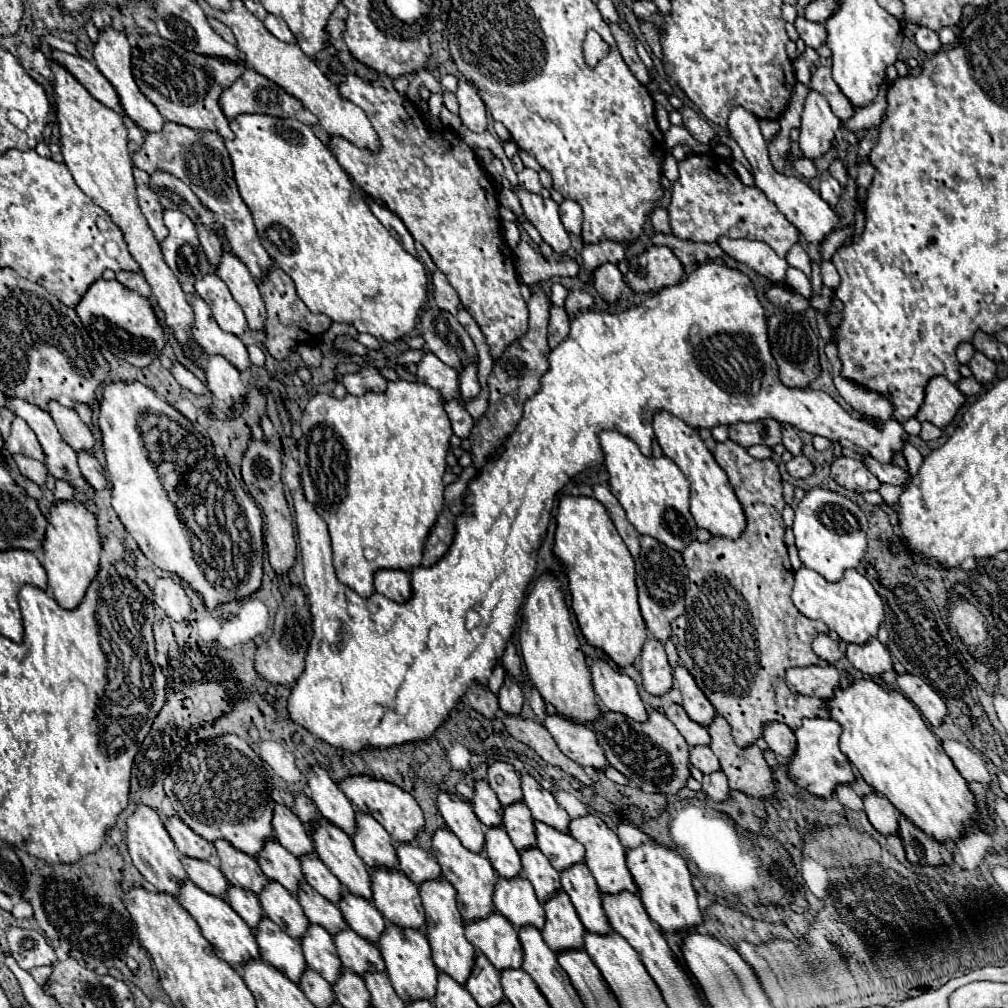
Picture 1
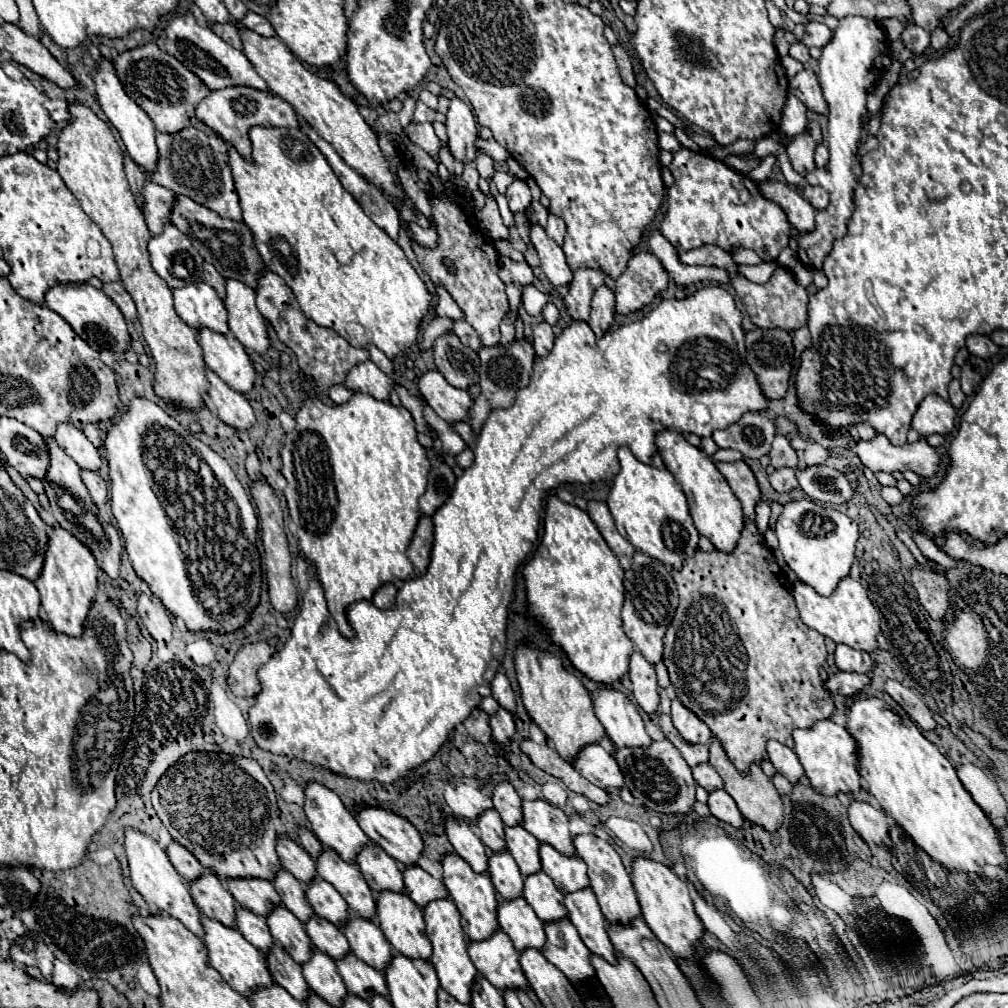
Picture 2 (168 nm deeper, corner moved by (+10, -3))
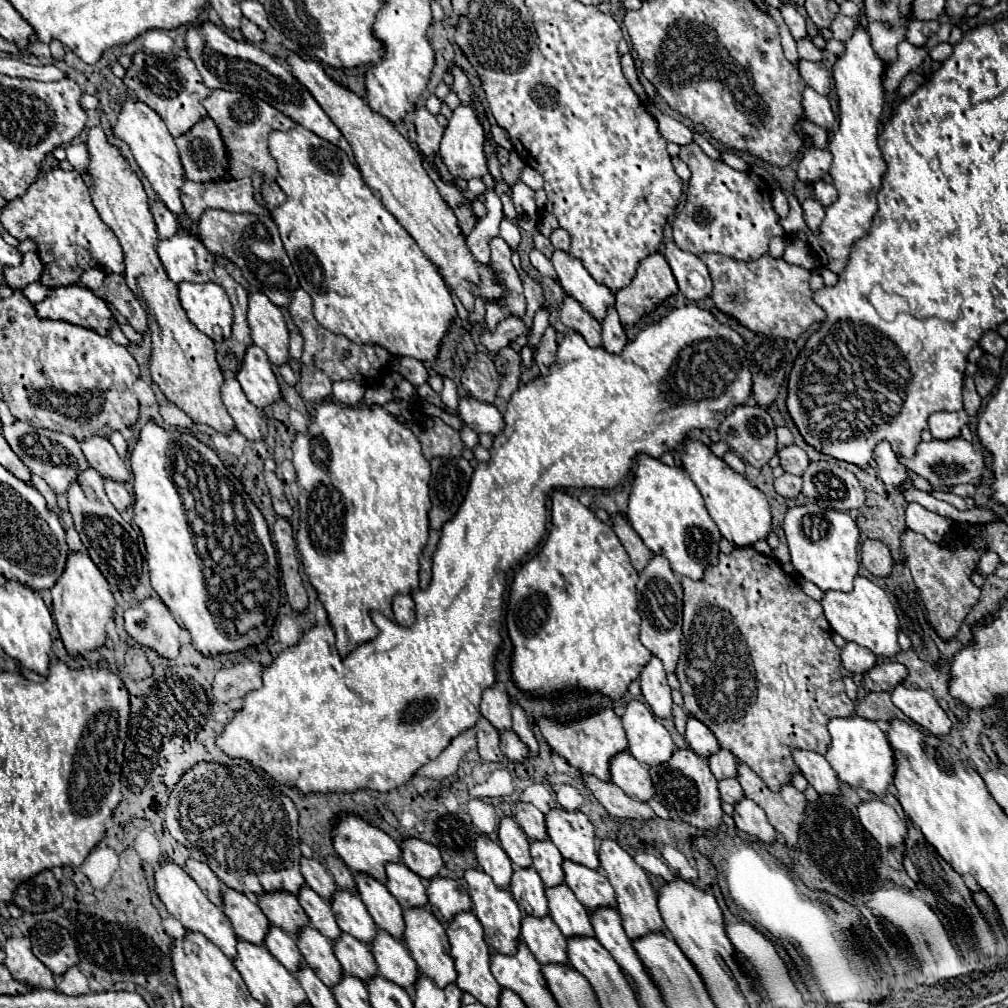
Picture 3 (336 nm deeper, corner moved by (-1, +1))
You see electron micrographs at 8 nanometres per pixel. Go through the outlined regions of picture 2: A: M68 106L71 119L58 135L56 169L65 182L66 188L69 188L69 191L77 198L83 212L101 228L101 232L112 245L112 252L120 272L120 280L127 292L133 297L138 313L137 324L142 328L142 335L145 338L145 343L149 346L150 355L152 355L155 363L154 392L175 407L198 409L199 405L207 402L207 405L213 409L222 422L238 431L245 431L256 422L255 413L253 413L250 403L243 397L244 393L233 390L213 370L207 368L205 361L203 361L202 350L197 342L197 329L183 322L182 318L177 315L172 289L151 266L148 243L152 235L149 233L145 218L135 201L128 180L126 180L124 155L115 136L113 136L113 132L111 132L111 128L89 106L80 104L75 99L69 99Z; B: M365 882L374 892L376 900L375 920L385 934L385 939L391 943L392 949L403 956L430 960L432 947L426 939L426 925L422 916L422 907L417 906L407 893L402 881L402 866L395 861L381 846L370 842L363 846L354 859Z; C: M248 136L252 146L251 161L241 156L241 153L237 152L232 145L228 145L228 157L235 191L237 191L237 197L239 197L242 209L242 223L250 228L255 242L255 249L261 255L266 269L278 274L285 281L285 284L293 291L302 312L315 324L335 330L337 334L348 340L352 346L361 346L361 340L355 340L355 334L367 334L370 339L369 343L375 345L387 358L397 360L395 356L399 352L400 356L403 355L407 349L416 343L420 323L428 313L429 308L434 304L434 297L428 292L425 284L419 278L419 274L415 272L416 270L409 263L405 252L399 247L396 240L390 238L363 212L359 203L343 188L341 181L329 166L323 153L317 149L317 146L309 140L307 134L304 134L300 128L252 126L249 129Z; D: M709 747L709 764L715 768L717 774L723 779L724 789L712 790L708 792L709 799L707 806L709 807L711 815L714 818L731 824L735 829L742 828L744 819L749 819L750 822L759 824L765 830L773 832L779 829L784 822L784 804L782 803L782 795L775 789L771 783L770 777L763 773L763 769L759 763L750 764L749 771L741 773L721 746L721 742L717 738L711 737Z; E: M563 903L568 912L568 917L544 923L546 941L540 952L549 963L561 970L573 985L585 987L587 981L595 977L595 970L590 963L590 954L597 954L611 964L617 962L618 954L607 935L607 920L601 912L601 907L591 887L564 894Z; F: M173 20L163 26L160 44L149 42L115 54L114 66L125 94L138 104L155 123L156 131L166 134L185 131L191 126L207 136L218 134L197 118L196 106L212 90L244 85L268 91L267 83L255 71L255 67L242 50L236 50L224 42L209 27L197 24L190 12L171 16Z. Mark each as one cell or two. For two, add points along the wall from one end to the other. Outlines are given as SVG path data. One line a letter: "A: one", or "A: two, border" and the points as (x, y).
A: two, border (208, 369), (205, 372), (208, 381), (206, 401)
B: two, border (403, 891), (380, 889), (374, 893)
C: one
D: two, border (724, 788), (724, 791), (734, 801), (744, 818)
E: two, border (568, 917), (584, 945), (592, 952)
F: two, border (160, 43), (166, 51), (188, 67), (211, 90)

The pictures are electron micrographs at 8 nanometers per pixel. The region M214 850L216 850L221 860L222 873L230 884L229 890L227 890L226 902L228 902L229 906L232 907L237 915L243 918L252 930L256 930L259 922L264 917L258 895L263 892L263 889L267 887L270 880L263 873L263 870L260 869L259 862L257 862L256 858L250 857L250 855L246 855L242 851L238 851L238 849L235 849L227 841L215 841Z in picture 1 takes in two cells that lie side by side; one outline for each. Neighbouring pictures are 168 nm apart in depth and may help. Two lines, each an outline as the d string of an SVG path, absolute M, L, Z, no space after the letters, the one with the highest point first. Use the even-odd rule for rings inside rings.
M223 840L215 841L214 850L219 855L222 873L229 881L230 886L241 887L241 889L255 893L256 896L267 887L270 880L260 869L256 858L238 851Z
M229 886L226 902L252 930L257 929L259 922L264 917L264 912L255 893L241 889L241 887Z

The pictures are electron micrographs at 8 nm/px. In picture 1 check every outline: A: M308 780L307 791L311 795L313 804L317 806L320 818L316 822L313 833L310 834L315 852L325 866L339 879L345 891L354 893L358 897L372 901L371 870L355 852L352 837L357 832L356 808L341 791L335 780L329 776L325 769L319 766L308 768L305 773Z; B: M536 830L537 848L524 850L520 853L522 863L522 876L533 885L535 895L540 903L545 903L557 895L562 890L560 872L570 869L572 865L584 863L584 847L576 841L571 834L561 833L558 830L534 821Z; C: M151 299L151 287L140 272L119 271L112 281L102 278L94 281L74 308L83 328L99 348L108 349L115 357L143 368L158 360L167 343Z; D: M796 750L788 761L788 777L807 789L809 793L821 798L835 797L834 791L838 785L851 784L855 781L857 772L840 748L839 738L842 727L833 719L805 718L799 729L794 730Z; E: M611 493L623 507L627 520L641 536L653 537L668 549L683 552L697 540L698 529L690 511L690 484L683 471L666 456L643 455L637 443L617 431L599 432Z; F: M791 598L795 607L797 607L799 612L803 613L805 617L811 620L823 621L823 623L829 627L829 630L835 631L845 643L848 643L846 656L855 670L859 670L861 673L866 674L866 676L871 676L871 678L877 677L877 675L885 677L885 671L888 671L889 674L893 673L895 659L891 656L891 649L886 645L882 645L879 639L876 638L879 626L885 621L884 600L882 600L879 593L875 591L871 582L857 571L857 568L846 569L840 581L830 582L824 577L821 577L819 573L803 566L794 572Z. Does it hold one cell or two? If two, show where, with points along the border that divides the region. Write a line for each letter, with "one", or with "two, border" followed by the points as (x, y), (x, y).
A: two, border (320, 818), (322, 817), (338, 826), (351, 838)
B: two, border (538, 847), (548, 860), (559, 872)
C: two, border (116, 277), (124, 286), (150, 299)
D: one
E: one
F: two, border (875, 638), (869, 638), (861, 644), (848, 644)

